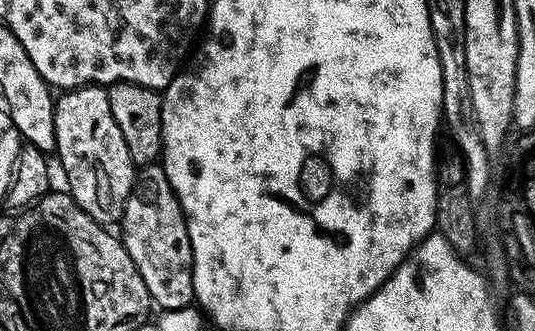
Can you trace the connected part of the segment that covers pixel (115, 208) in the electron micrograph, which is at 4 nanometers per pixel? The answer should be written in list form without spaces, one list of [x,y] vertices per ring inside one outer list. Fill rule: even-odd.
[[[101,85],[70,88],[54,104],[54,144],[56,155],[66,173],[68,193],[92,220],[110,228],[121,223],[130,190],[134,187],[136,167],[128,156],[128,144],[120,136],[116,116],[112,116],[110,95]]]

